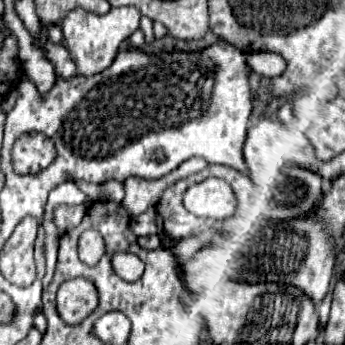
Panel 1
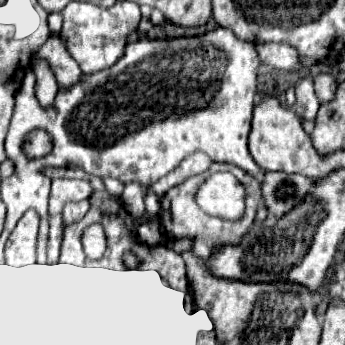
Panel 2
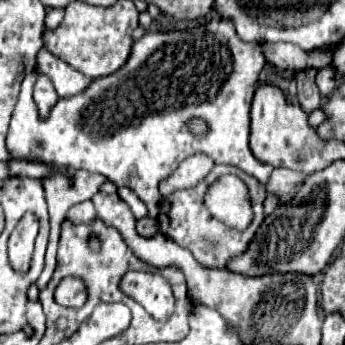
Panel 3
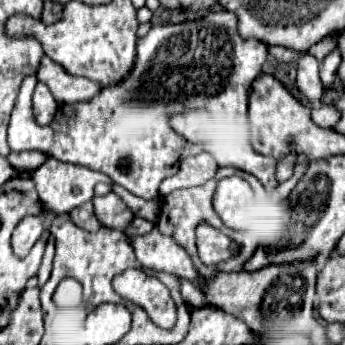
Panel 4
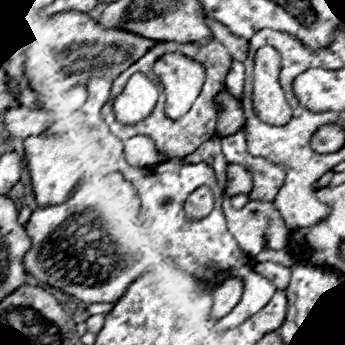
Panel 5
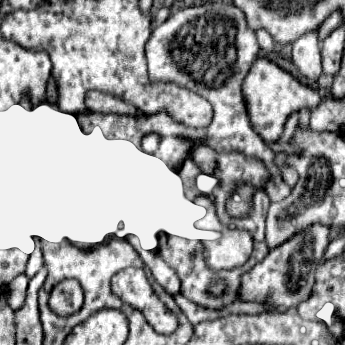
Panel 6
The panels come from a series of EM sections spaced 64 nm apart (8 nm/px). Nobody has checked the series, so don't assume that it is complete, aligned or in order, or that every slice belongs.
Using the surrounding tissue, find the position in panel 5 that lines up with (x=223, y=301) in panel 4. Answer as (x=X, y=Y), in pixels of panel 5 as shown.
(x=211, y=35)

